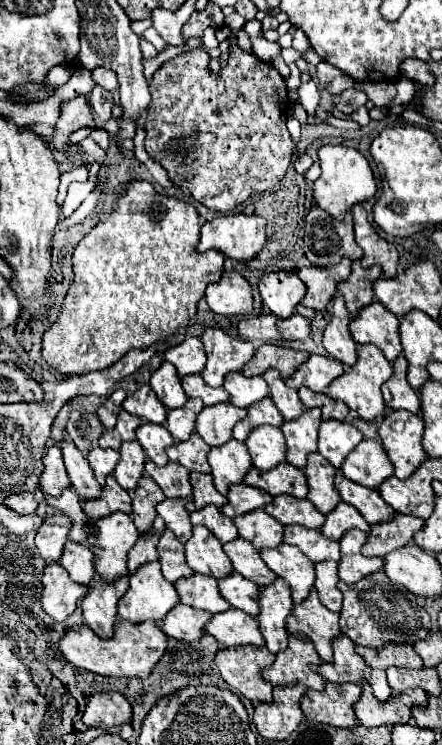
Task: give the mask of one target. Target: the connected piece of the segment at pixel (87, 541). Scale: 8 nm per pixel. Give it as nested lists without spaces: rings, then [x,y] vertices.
[[[65,489],[61,493],[61,497],[47,497],[47,503],[53,505],[55,509],[59,509],[63,515],[71,517],[73,519],[73,527],[69,531],[69,539],[75,541],[75,543],[81,543],[85,545],[87,549],[91,549],[91,553],[95,555],[95,571],[105,579],[105,581],[113,581],[117,577],[123,577],[123,575],[129,575],[127,571],[127,551],[133,547],[135,539],[139,537],[139,531],[137,527],[133,525],[133,519],[127,515],[127,513],[121,513],[121,511],[115,511],[107,517],[101,517],[101,519],[89,519],[85,515],[85,511],[81,509],[81,501],[79,501],[79,495],[71,489]]]

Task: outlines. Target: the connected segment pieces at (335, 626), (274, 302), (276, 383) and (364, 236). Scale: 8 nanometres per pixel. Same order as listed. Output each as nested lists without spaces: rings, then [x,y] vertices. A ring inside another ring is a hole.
[[[311,589],[309,597],[303,603],[293,605],[291,615],[287,617],[287,631],[293,635],[307,635],[313,641],[319,657],[323,661],[331,661],[331,641],[341,635],[339,615],[323,607],[317,597],[317,591]]]
[[[271,271],[259,281],[263,305],[281,319],[295,313],[295,305],[305,295],[305,285],[295,271]]]
[[[267,369],[267,371],[263,373],[263,379],[267,381],[269,391],[271,391],[269,395],[271,395],[271,399],[275,401],[277,409],[283,413],[283,419],[291,421],[291,419],[295,419],[297,415],[301,415],[301,413],[305,411],[305,405],[301,403],[297,391],[285,385],[285,381],[283,381],[281,375],[279,375],[279,371]]]
[[[361,203],[353,207],[353,221],[355,221],[355,239],[363,249],[363,259],[361,259],[363,267],[371,267],[377,263],[383,267],[383,273],[387,277],[395,277],[397,261],[399,261],[397,249],[393,243],[379,237],[379,233],[369,223],[367,211],[363,209]]]

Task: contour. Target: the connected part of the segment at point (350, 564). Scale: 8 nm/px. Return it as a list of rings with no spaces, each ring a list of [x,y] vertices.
[[[349,529],[339,545],[341,545],[341,561],[339,561],[339,577],[351,585],[363,579],[369,573],[383,569],[383,559],[361,555],[361,545],[367,541],[367,535],[359,529]]]

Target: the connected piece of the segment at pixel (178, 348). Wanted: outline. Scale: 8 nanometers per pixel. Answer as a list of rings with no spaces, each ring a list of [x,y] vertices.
[[[189,337],[183,343],[167,349],[165,359],[177,367],[179,377],[201,373],[205,367],[203,343],[197,337]]]

